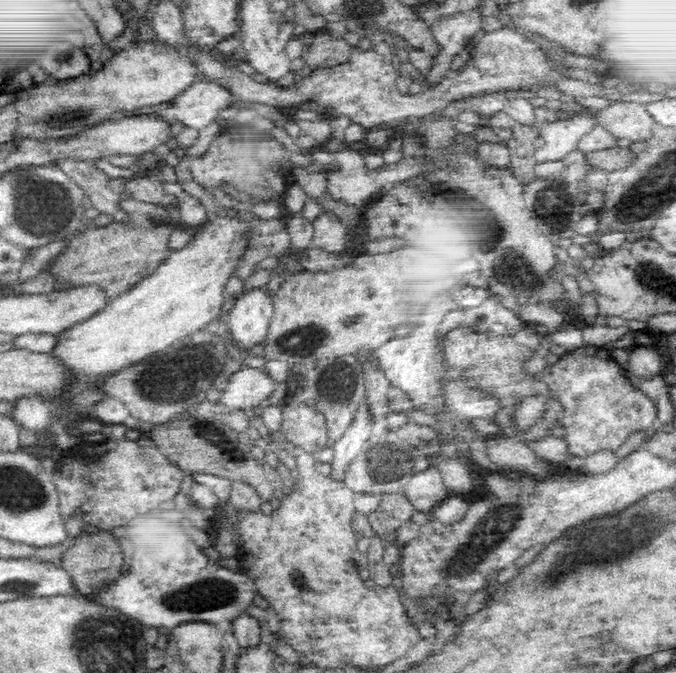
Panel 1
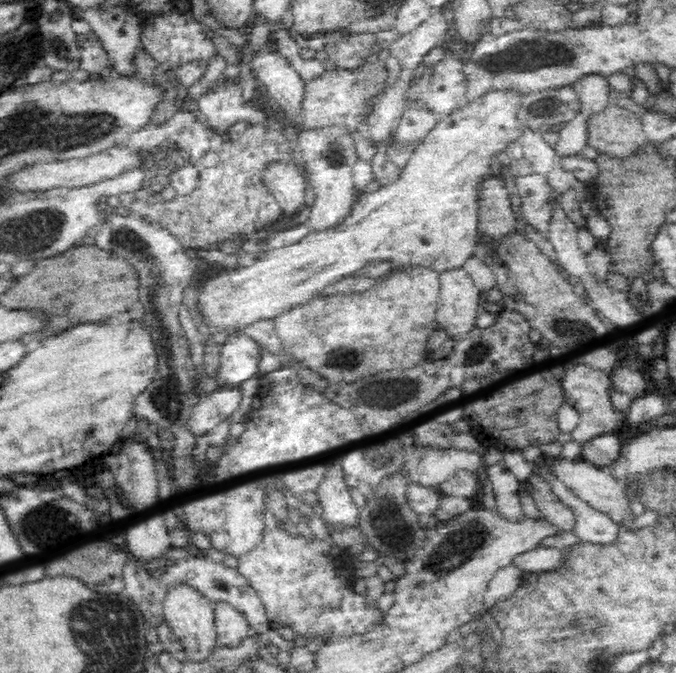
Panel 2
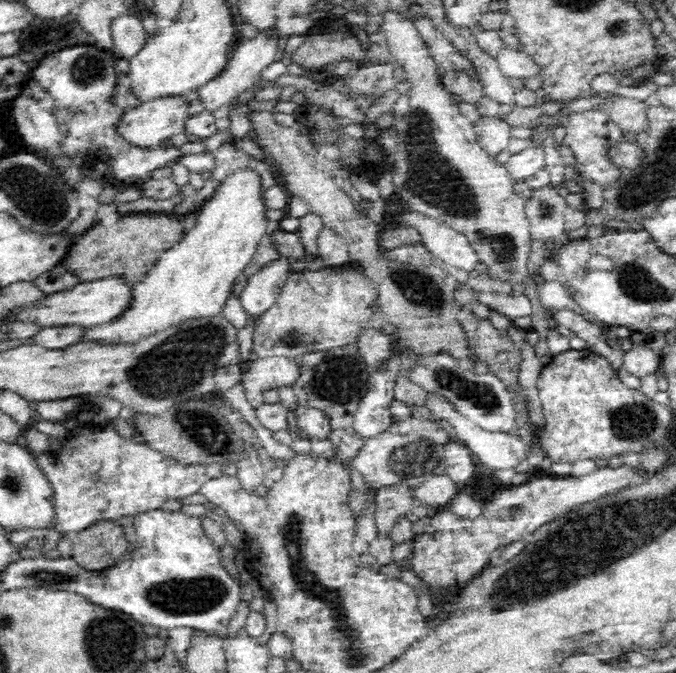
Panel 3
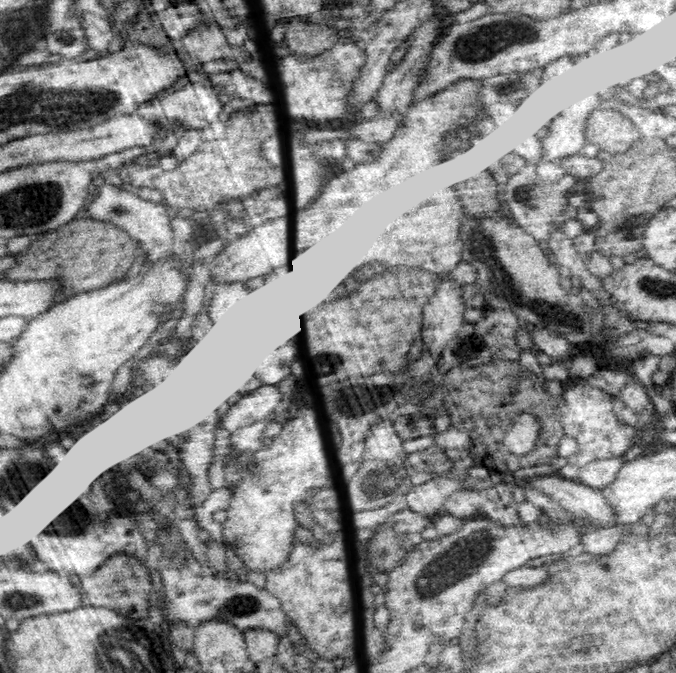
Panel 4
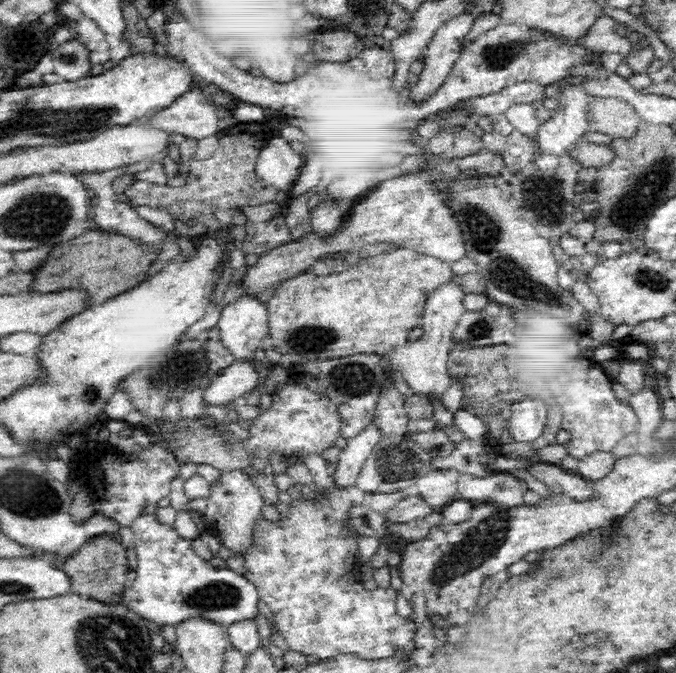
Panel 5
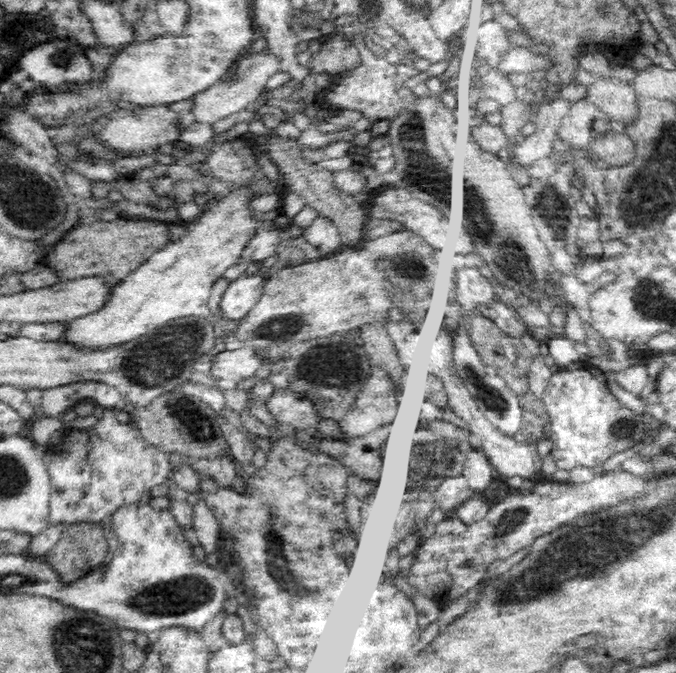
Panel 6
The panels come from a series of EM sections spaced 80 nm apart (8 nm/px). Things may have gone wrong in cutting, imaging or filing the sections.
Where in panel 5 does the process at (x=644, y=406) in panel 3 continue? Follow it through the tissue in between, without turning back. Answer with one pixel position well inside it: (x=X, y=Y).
(x=594, y=418)

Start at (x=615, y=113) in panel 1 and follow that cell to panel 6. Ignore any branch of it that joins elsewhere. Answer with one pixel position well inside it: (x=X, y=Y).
(x=619, y=100)

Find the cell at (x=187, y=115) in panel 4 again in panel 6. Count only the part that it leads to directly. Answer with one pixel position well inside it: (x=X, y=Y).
(x=248, y=82)

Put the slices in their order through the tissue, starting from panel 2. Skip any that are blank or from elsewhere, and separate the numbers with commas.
2, 4, 5, 1, 6, 3

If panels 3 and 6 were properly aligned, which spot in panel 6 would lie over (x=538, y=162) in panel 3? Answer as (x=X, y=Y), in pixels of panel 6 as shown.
(x=537, y=156)

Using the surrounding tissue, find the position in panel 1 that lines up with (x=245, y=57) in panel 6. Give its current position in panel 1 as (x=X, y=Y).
(x=227, y=51)

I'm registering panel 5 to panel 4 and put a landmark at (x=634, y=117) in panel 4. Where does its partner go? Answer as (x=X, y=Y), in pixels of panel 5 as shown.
(x=634, y=103)

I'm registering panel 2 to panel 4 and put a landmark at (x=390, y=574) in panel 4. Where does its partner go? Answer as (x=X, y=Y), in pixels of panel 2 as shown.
(x=400, y=553)

